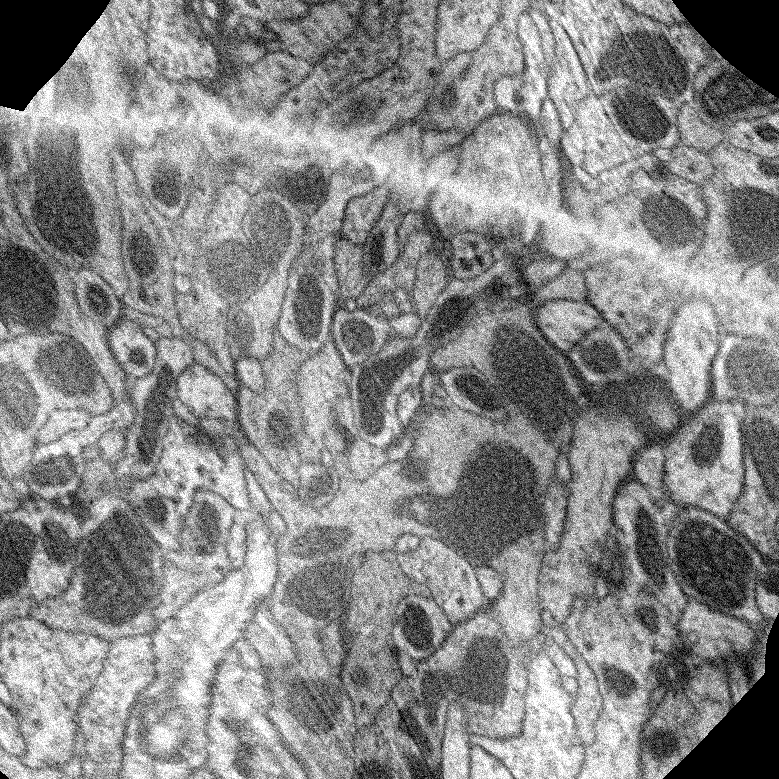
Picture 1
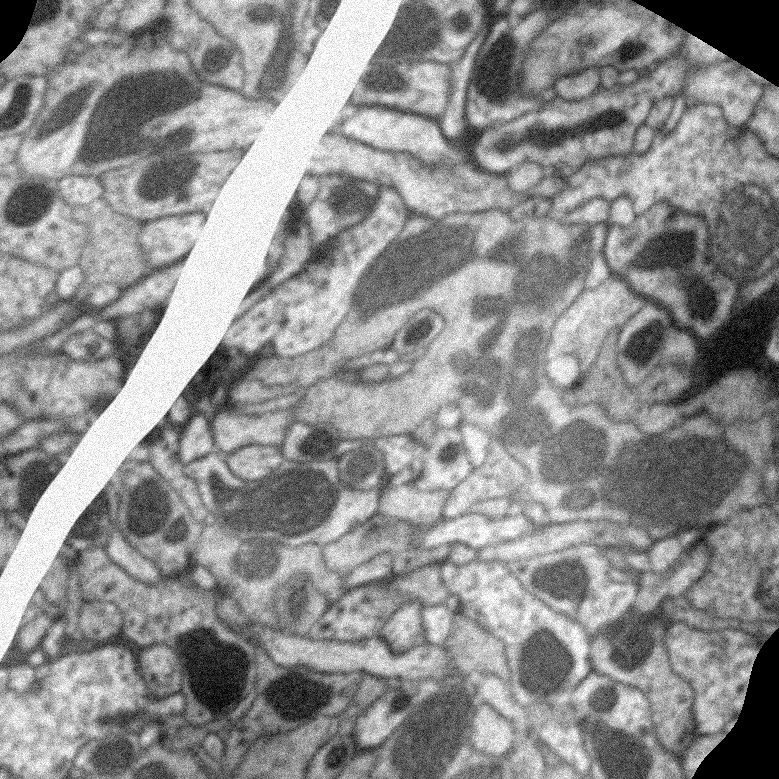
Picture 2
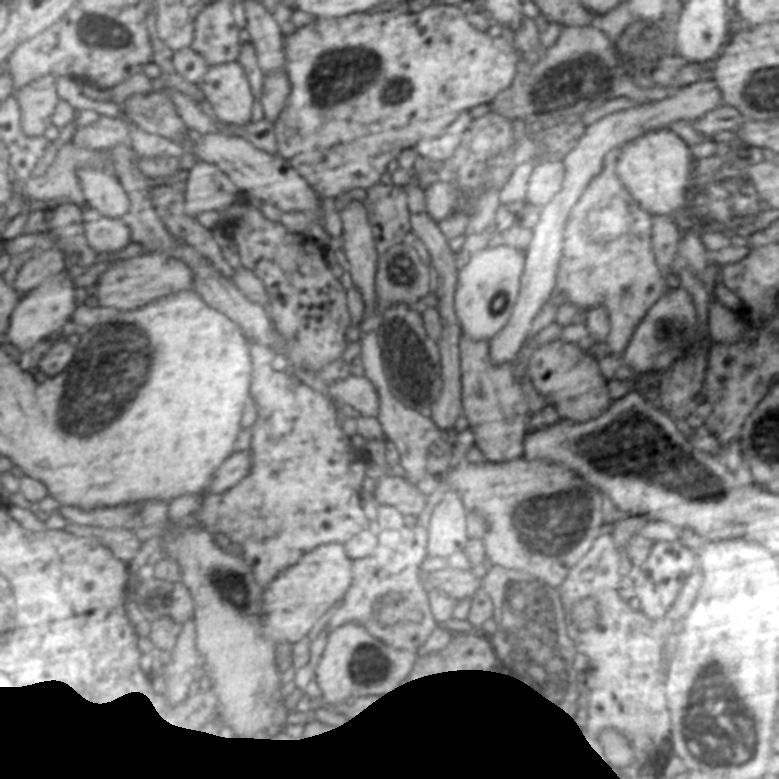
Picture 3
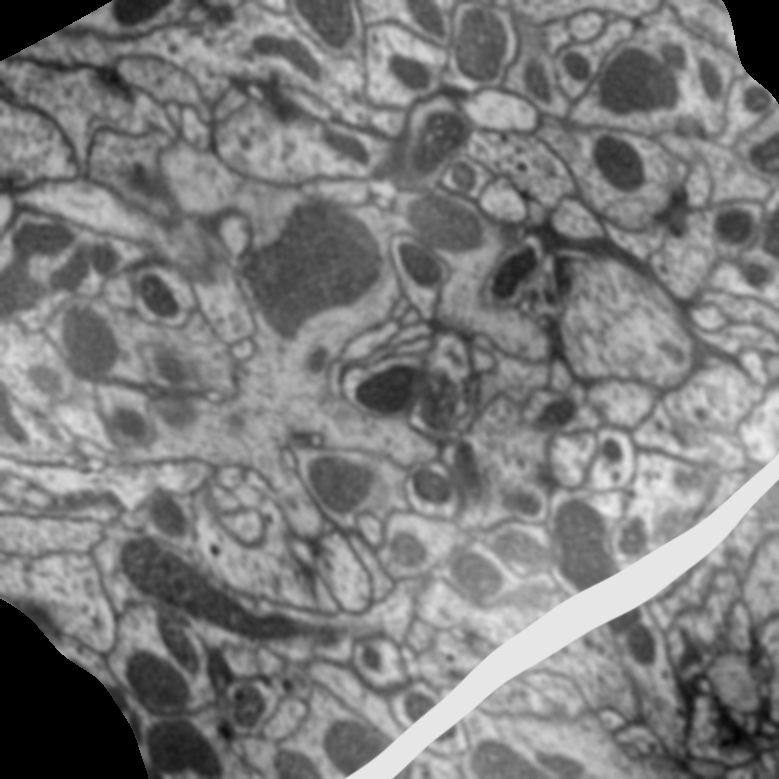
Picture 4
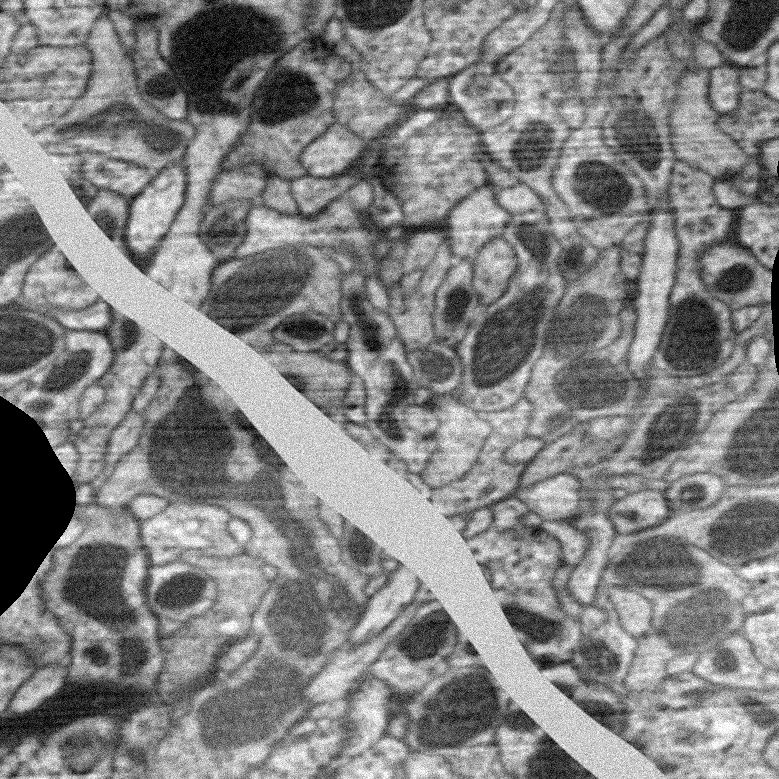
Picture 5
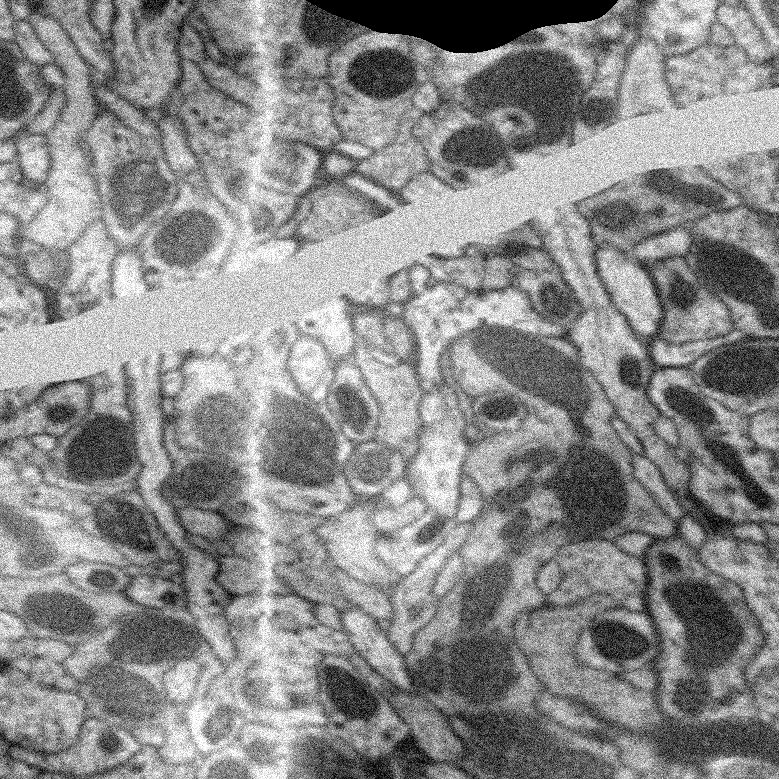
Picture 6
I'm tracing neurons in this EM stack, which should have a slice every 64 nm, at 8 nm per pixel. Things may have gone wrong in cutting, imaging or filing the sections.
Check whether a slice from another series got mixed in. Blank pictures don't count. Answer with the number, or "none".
3

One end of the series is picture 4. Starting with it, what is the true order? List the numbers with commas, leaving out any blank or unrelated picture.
4, 1, 5, 6, 2

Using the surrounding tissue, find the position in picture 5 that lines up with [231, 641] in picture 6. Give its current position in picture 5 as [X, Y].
[578, 572]

